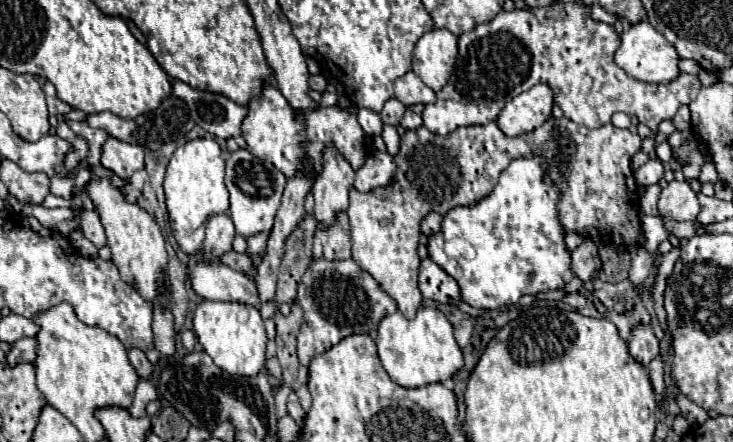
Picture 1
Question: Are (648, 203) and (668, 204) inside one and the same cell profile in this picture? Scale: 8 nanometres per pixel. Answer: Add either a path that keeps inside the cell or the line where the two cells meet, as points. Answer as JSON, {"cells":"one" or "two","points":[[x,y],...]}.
{"cells":"two","points":[[659,213],[659,210],[657,209],[657,199],[658,196],[661,194],[661,188]]}

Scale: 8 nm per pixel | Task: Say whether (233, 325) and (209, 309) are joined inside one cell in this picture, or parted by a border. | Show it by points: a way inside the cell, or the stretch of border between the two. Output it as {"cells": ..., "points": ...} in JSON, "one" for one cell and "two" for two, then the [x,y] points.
{"cells":"one","points":[[223,318],[216,310]]}

